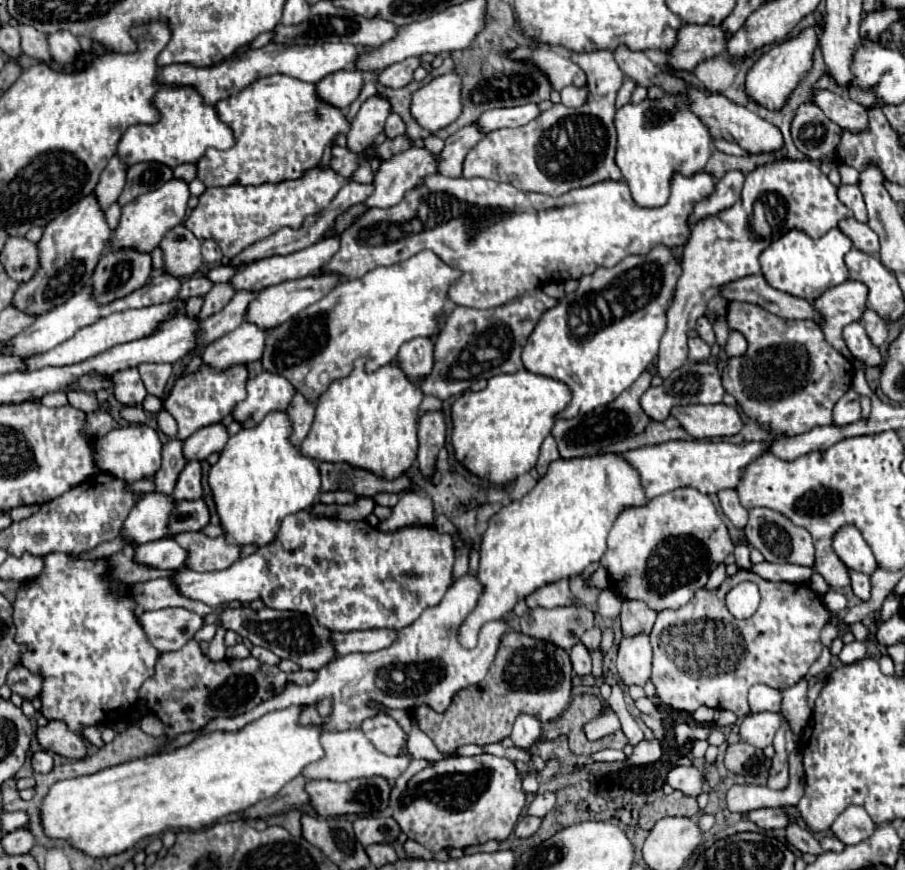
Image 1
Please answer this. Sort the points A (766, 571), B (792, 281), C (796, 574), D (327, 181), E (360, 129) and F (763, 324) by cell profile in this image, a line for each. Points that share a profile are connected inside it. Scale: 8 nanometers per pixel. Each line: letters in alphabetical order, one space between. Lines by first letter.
A C
B
D
E
F

